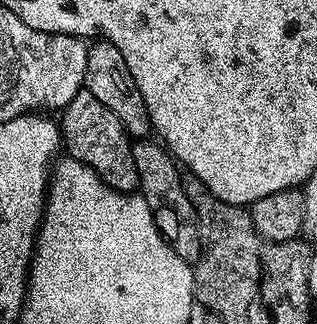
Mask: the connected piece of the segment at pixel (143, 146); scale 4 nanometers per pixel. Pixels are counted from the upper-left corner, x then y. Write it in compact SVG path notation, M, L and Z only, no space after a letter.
M140 138L132 145L134 166L140 179L139 195L146 198L150 210L154 214L154 222L163 234L164 240L178 255L189 262L200 256L200 231L196 221L196 211L182 190L182 172L171 152L156 138Z

